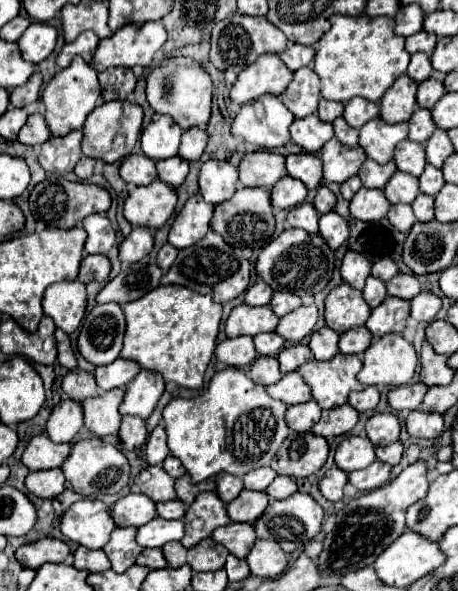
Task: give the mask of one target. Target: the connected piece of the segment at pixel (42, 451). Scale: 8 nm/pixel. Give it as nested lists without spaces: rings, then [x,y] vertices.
[[[41,433],[27,443],[21,461],[29,471],[55,469],[63,465],[69,455],[69,449],[69,443],[53,443],[45,433]]]

